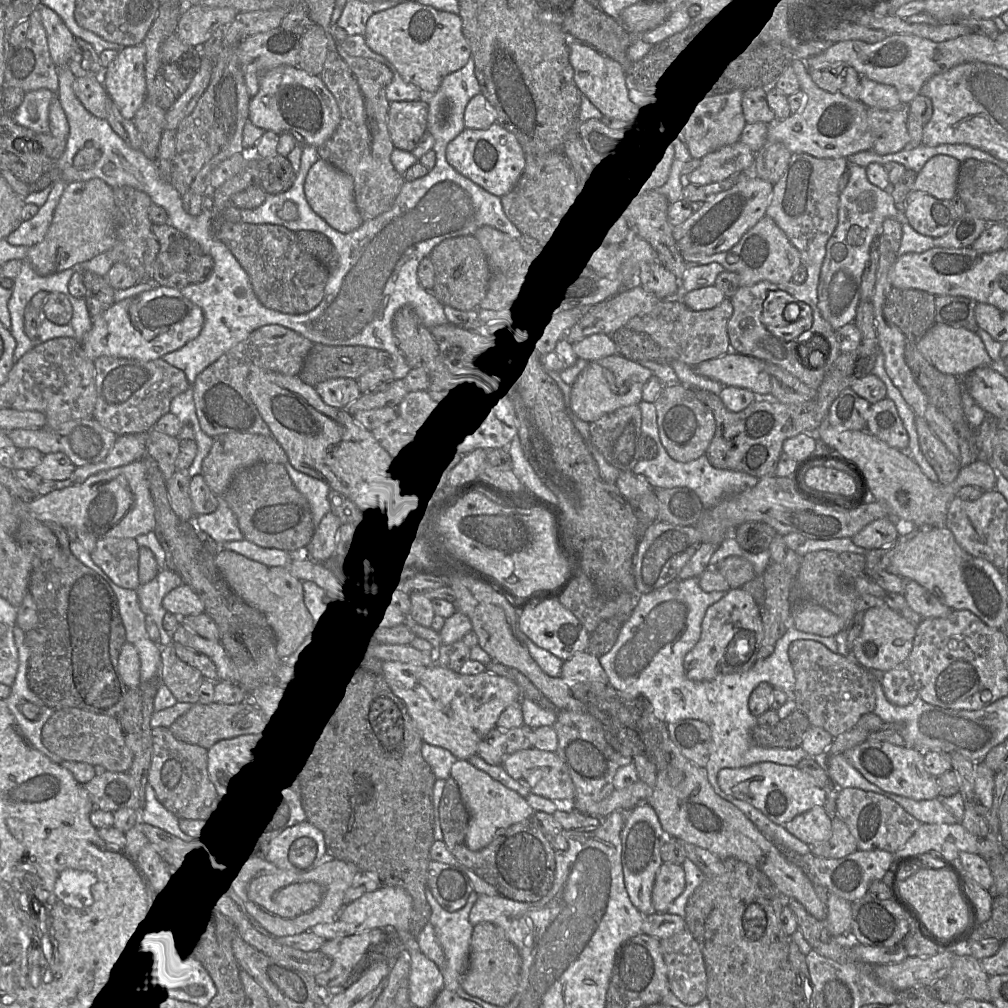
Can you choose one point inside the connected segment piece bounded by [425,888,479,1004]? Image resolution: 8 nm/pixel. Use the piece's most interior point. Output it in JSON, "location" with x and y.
{"location":[453,930]}

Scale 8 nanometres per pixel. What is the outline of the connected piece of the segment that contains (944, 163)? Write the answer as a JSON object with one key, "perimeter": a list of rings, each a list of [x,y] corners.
{"perimeter":[[[948,155],[931,157],[917,173],[914,191],[925,192],[940,200],[952,200],[957,194],[957,180],[961,162]]]}

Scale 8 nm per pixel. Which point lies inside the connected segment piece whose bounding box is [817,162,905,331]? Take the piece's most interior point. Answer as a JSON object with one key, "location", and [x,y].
{"location":[863,207]}

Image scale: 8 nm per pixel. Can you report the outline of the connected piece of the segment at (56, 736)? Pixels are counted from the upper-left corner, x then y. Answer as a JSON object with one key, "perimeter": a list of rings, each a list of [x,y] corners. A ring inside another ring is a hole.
{"perimeter":[[[79,708],[55,711],[44,724],[41,737],[44,746],[63,760],[102,766],[111,772],[128,772],[134,757],[116,718]]]}

